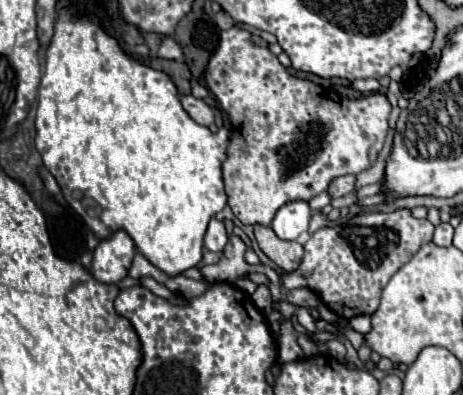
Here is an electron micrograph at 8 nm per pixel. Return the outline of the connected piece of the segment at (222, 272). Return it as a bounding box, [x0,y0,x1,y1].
[198,236,270,284]

